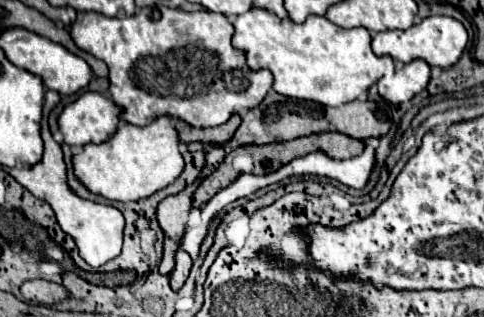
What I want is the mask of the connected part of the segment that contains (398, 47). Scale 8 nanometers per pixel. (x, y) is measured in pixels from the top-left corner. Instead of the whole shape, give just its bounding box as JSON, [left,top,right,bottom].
[371,17,467,69]

